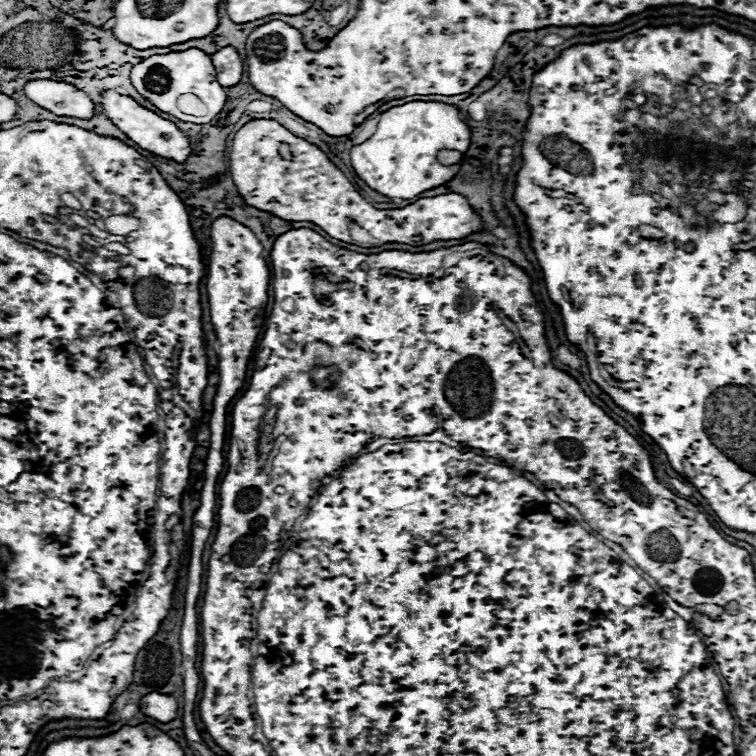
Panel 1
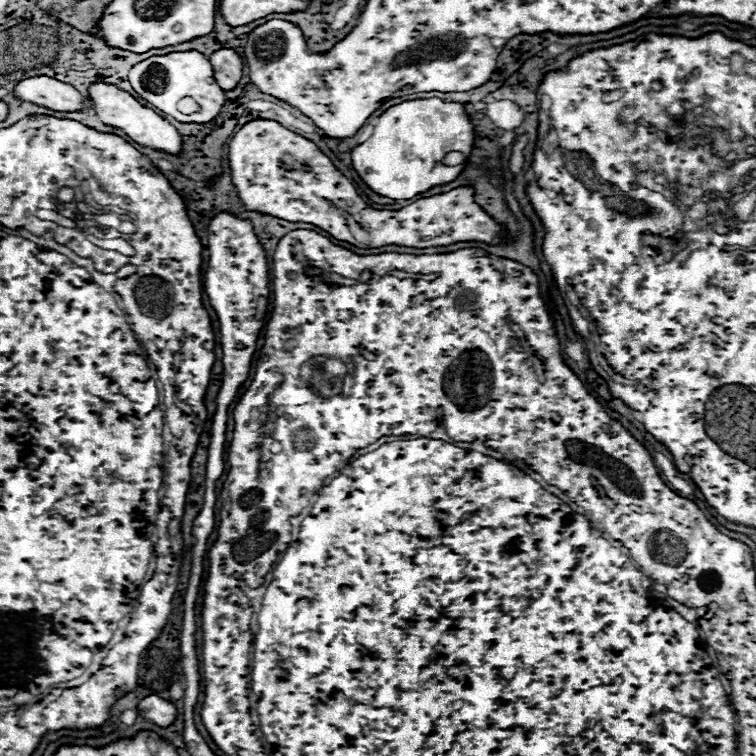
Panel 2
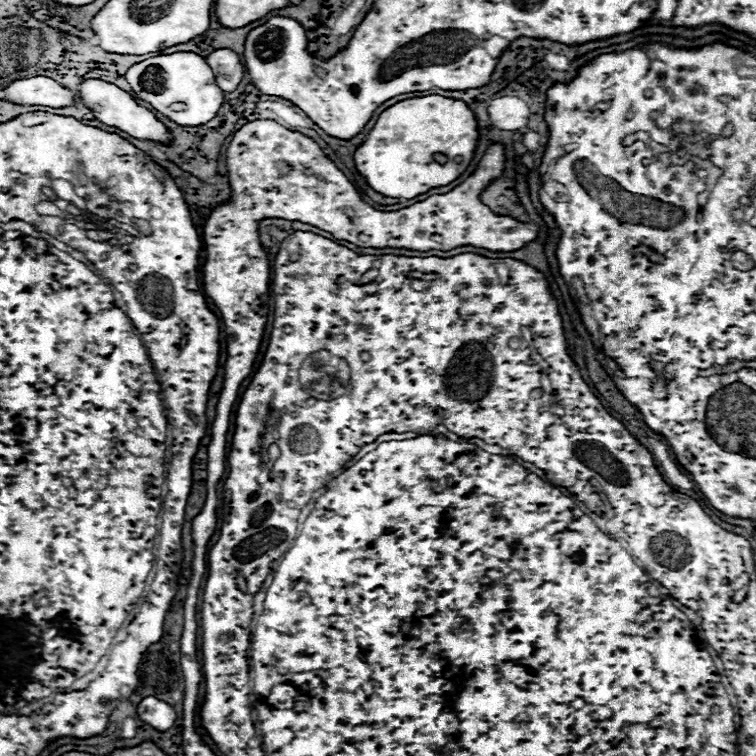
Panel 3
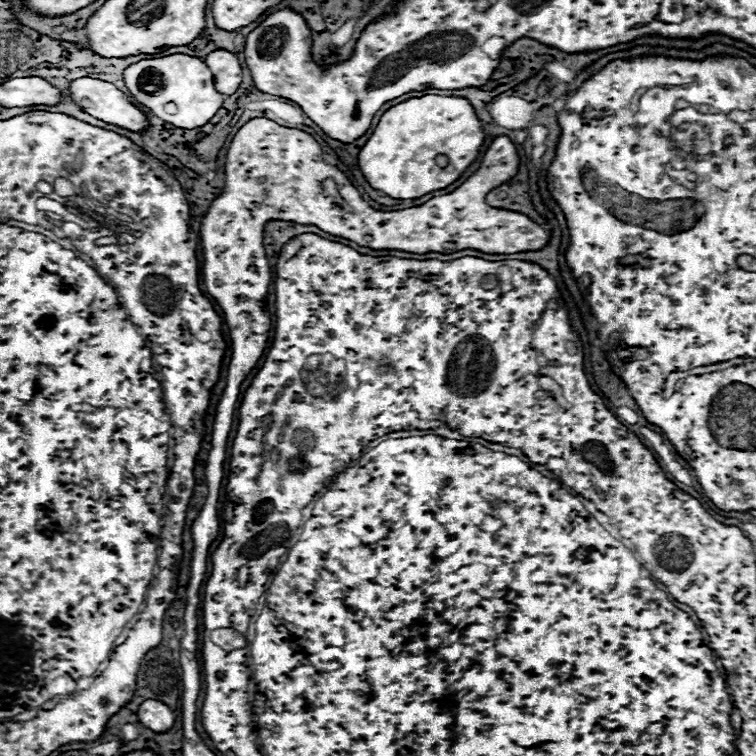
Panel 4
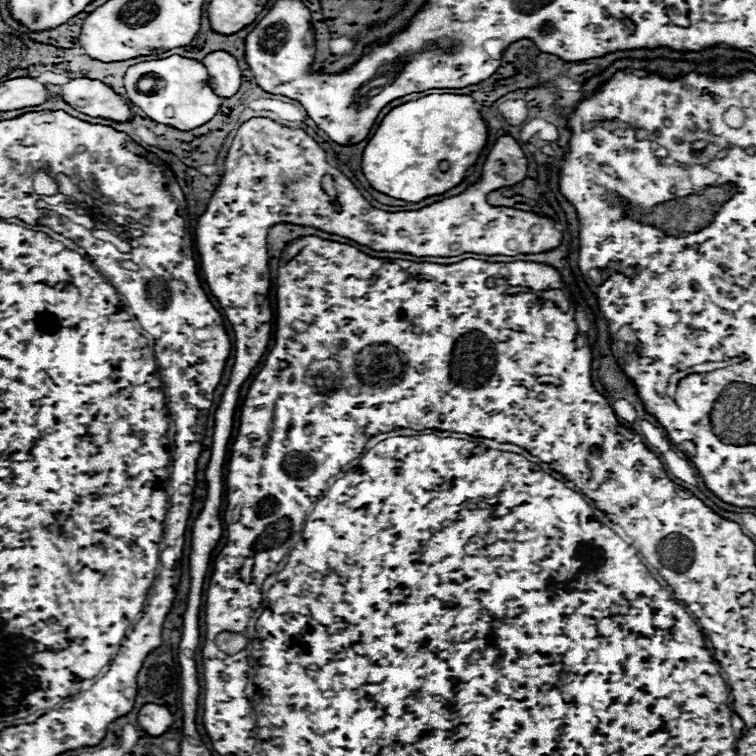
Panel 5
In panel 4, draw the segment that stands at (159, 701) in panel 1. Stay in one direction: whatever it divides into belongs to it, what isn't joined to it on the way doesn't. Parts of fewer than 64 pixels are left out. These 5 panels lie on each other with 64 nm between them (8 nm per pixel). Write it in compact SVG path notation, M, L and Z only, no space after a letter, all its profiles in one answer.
M146 700L138 708L138 720L142 726L160 734L174 726L174 712L158 700Z

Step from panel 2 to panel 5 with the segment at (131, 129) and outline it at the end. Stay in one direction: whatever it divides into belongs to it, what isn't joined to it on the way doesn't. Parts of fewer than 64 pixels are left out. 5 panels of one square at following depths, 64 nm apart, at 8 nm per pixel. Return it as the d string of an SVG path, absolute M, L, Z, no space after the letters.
M76 78L60 86L60 98L82 114L124 122L130 118L130 106L120 94L98 80Z

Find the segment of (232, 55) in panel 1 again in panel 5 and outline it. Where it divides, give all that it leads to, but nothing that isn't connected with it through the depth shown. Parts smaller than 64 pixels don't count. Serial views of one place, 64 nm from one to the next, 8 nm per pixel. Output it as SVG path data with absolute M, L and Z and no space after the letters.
M218 50L218 52L208 54L202 62L208 70L208 76L214 80L216 84L214 90L216 94L220 94L220 98L230 98L232 94L238 92L242 84L242 76L240 76L238 62L232 54Z

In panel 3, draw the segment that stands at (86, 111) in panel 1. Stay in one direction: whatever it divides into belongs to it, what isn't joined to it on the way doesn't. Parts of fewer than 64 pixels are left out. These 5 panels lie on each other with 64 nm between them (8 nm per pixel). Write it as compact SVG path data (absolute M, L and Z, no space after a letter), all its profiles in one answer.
M32 76L32 78L20 78L10 82L4 88L4 100L12 104L24 104L24 106L50 106L50 108L62 108L72 104L74 94L60 86L58 82L46 78L46 76Z

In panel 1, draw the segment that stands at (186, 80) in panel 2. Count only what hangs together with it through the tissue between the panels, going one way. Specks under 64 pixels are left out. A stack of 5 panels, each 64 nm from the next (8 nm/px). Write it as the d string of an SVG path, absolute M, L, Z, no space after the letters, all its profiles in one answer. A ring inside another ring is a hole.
M190 48L190 50L184 50L184 52L170 52L170 54L156 54L152 58L146 58L144 62L132 66L130 82L138 90L138 94L142 94L148 102L152 102L158 110L162 110L166 114L172 114L172 116L176 116L178 120L184 120L184 122L206 124L206 122L210 122L222 110L222 106L226 102L224 88L216 80L216 70L212 66L210 56L204 54L198 48ZM188 92L196 94L206 104L206 108L208 108L206 116L200 116L200 118L186 116L186 114L182 114L178 110L176 100L182 94L188 94Z

